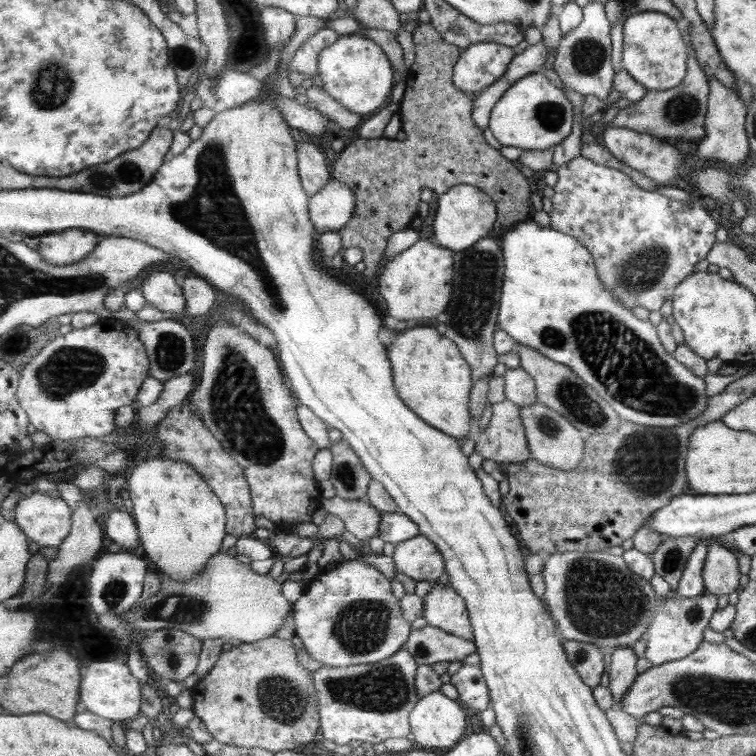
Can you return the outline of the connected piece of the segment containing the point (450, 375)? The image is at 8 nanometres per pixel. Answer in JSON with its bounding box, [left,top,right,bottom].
[388,327,474,442]

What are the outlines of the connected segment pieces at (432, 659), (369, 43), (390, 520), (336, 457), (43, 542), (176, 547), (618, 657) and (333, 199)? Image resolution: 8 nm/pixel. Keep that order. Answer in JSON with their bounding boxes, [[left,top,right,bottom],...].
[[404,625,477,666],[318,33,397,118],[377,511,420,545],[329,439,371,500],[15,491,73,546],[127,454,225,580],[610,647,638,709],[309,178,356,235]]

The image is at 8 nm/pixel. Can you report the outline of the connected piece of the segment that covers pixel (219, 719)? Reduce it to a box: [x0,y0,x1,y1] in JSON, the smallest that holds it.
[192,636,321,753]

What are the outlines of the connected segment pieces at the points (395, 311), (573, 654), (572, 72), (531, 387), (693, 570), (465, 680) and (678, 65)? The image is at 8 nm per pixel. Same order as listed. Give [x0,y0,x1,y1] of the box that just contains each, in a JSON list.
[[377,240,454,320],[562,640,605,689],[554,1,615,100],[505,368,537,407],[675,540,708,598],[451,664,491,712],[622,11,690,91]]

